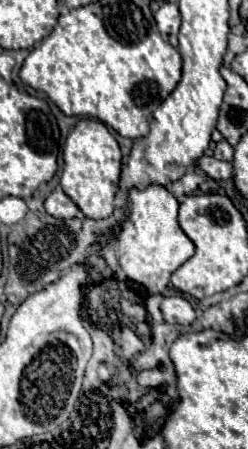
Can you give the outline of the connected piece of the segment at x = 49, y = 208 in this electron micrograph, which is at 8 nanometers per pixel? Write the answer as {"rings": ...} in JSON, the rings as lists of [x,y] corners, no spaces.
{"rings":[[[56,186],[44,200],[44,208],[54,218],[74,218],[78,212],[78,206],[64,194],[60,186]]]}

